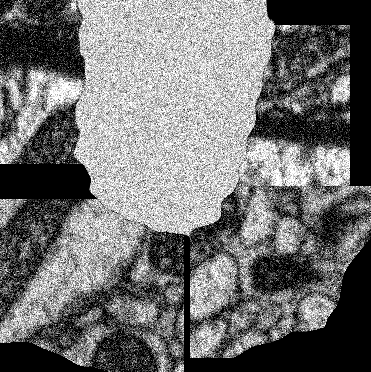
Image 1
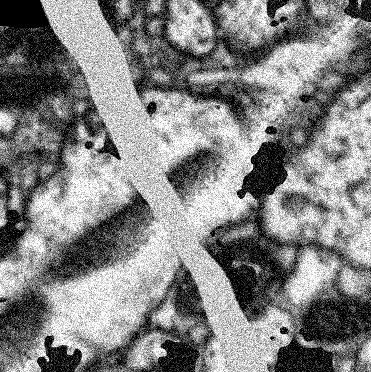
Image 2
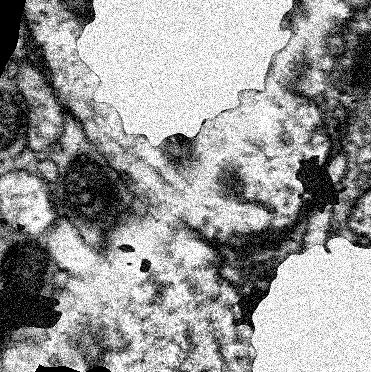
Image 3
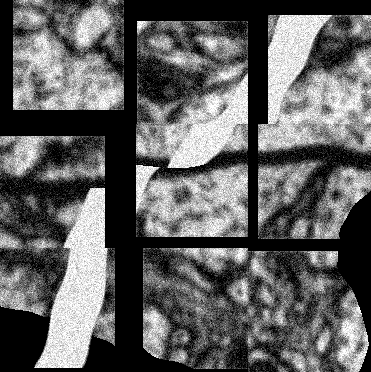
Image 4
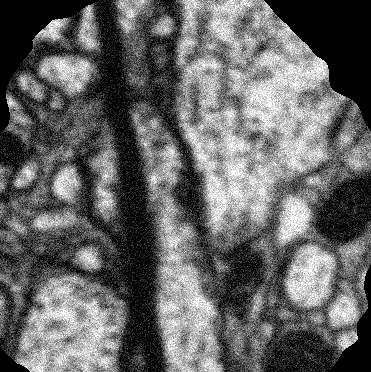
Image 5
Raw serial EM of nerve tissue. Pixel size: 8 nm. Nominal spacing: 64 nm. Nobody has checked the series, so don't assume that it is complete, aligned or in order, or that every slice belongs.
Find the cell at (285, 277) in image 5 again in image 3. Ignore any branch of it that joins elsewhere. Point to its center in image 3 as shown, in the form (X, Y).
(24, 204)

